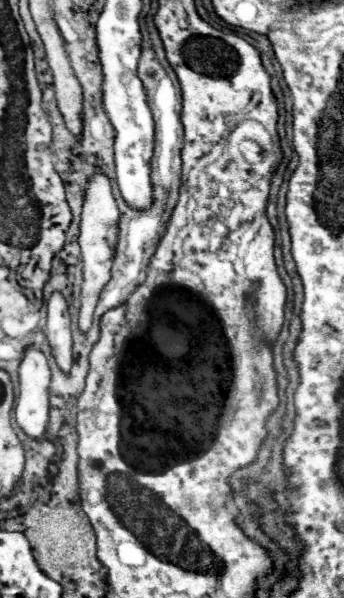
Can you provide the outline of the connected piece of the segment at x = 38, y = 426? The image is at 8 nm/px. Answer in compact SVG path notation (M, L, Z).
M28 348L20 364L20 394L16 402L16 422L30 436L42 440L48 428L48 384L50 368L46 356Z

